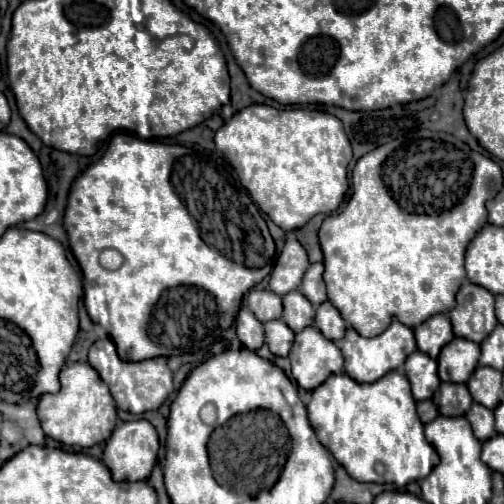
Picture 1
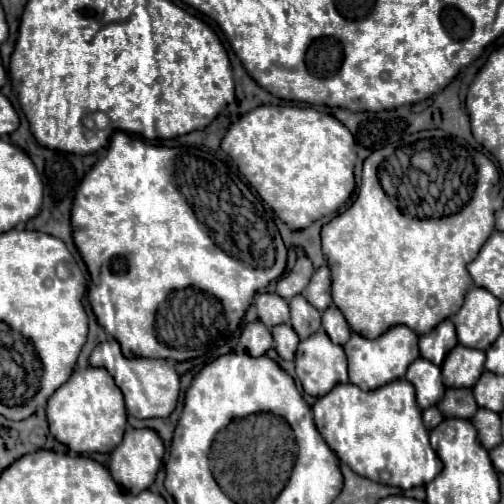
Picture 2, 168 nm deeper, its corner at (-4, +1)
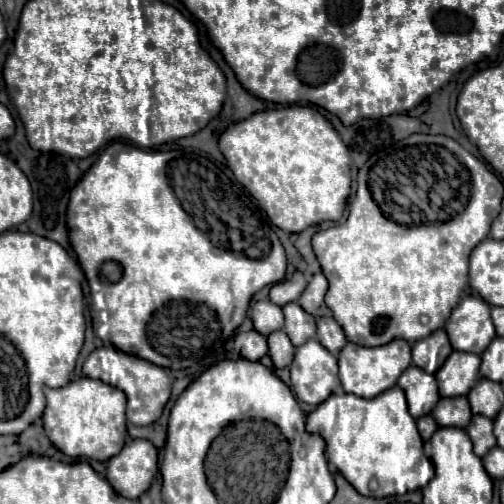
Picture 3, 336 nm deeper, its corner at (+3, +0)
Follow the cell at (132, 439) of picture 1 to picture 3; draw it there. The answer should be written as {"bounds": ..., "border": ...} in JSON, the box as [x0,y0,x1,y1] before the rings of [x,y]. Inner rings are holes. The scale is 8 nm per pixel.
{"bounds":[107,440,157,498],"border":[[[127,440],[123,450],[107,460],[107,480],[125,498],[139,498],[157,474],[157,448],[149,440]]]}

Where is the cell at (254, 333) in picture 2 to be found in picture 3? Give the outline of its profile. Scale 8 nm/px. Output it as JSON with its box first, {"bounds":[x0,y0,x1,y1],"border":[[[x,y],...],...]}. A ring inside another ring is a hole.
{"bounds":[235,330,267,360],"border":[[[257,330],[239,332],[235,336],[235,350],[247,360],[261,360],[267,354],[267,340]]]}

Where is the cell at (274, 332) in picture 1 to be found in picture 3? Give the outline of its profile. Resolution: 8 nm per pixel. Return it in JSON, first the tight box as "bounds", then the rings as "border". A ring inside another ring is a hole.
{"bounds":[267,330,295,368],"border":[[[277,330],[277,334],[267,336],[267,342],[269,342],[269,356],[271,356],[275,368],[289,366],[293,360],[293,354],[295,354],[295,346],[289,342],[287,334],[283,330]]]}

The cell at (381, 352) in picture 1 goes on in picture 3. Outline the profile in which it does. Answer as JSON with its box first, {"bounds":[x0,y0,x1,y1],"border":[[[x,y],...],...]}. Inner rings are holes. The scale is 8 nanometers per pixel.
{"bounds":[339,340,411,398],"border":[[[393,340],[385,346],[365,348],[353,342],[347,342],[339,352],[339,378],[345,392],[351,392],[361,398],[373,398],[387,388],[393,388],[401,372],[411,364],[411,346],[405,340]]]}

